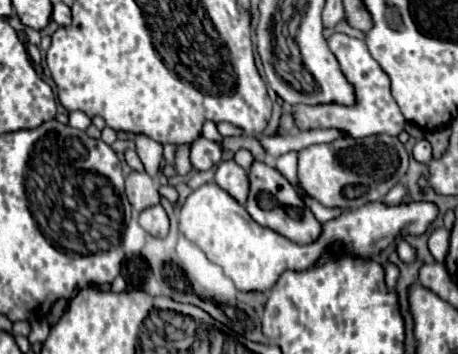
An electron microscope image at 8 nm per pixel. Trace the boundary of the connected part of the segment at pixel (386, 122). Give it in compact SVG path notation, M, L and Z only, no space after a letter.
M332 34L328 38L328 46L332 50L332 54L336 56L336 60L342 66L344 76L348 78L348 82L352 82L356 86L356 106L294 106L294 120L298 128L342 128L346 130L352 138L366 138L372 134L392 134L398 136L404 126L406 120L396 104L396 100L390 94L390 80L388 76L380 70L378 62L370 56L368 46L358 40L358 38L350 38L346 34Z

